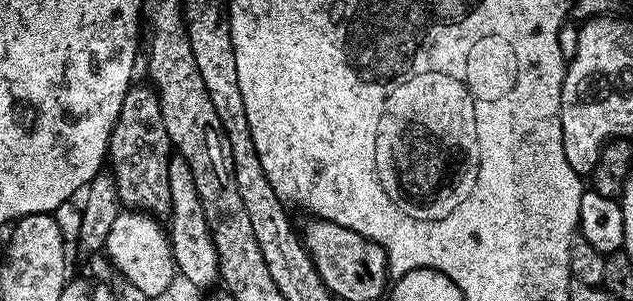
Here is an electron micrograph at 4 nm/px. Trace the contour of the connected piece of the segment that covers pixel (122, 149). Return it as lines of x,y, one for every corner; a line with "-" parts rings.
149,84
137,85
130,85
117,123
113,125
109,137
107,162
110,167
113,165
111,173
117,185
117,194
121,198
122,207
133,212
165,216
170,213
172,204
169,183
171,143
167,136
167,128
163,124
163,112
161,102
157,99
157,91

